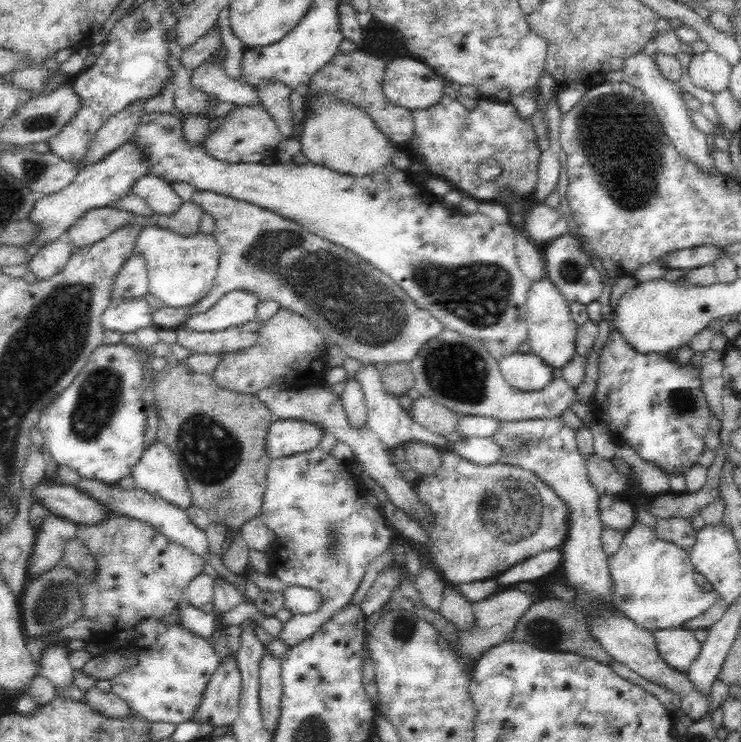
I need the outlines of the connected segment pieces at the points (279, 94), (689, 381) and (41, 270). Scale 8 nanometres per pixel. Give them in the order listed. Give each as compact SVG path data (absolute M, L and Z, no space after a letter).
M266 81L257 86L261 106L273 116L284 139L296 134L290 111L290 99L288 99L293 91L288 85L280 81Z
M614 328L612 329L610 336L608 336L608 340L606 340L606 344L604 344L604 348L602 348L600 357L598 357L597 360L597 379L595 380L595 393L593 400L590 402L595 412L595 418L597 421L603 422L609 428L609 432L615 441L624 441L626 444L630 445L630 447L632 447L632 449L634 449L634 451L636 451L636 453L638 453L642 459L656 463L656 466L660 467L660 469L666 471L668 474L683 474L686 468L699 463L700 453L706 449L706 446L704 446L704 438L711 430L709 424L710 407L708 407L706 397L701 389L702 383L700 382L699 373L699 367L690 365L689 362L680 365L676 359L670 360L664 355L655 353L648 355L636 352L634 348L630 347L630 344L626 342L624 337L622 337L621 332Z
M65 233L54 243L50 242L41 250L38 250L38 253L32 256L31 262L27 265L38 280L51 278L66 267L67 260L72 255L73 248L72 240Z

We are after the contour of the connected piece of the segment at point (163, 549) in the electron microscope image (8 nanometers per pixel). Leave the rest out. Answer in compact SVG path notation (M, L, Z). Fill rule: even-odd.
M110 515L91 525L80 523L75 529L76 538L82 541L97 562L91 575L76 573L78 596L82 599L81 616L91 618L97 624L93 637L104 648L104 652L133 654L137 658L135 665L112 677L111 692L150 724L178 725L191 720L202 703L206 685L216 672L220 659L208 639L190 633L182 625L164 623L161 618L171 614L180 605L189 582L207 569L205 560L189 548L170 540L151 524L124 515Z

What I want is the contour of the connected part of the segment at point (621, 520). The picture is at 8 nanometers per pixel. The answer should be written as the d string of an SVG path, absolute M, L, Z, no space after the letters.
M599 495L598 512L604 527L618 529L622 532L627 531L636 520L635 506L622 496Z

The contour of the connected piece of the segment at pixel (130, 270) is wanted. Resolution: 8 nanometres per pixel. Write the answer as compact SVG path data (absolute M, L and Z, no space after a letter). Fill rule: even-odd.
M132 254L118 272L111 289L110 298L111 300L114 298L138 300L148 293L148 288L146 260L143 260L142 255Z

